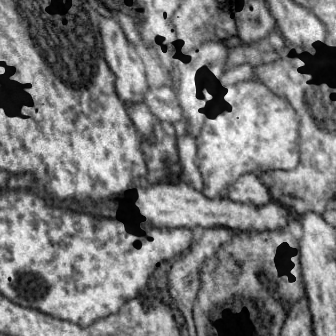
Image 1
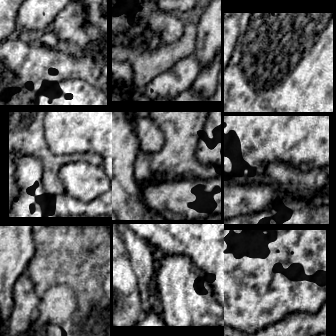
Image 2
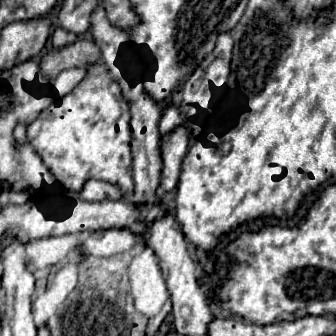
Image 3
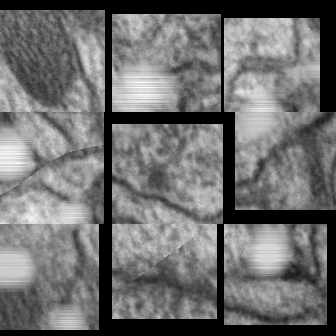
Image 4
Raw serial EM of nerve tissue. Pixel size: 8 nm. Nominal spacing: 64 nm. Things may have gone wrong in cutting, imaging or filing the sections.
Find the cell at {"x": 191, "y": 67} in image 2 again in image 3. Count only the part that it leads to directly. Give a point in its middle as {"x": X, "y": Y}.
{"x": 171, "y": 116}

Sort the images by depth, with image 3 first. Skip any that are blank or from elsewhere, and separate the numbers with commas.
3, 1, 4, 2

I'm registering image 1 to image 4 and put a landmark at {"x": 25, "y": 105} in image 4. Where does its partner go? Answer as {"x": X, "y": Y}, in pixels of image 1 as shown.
{"x": 48, "y": 87}

